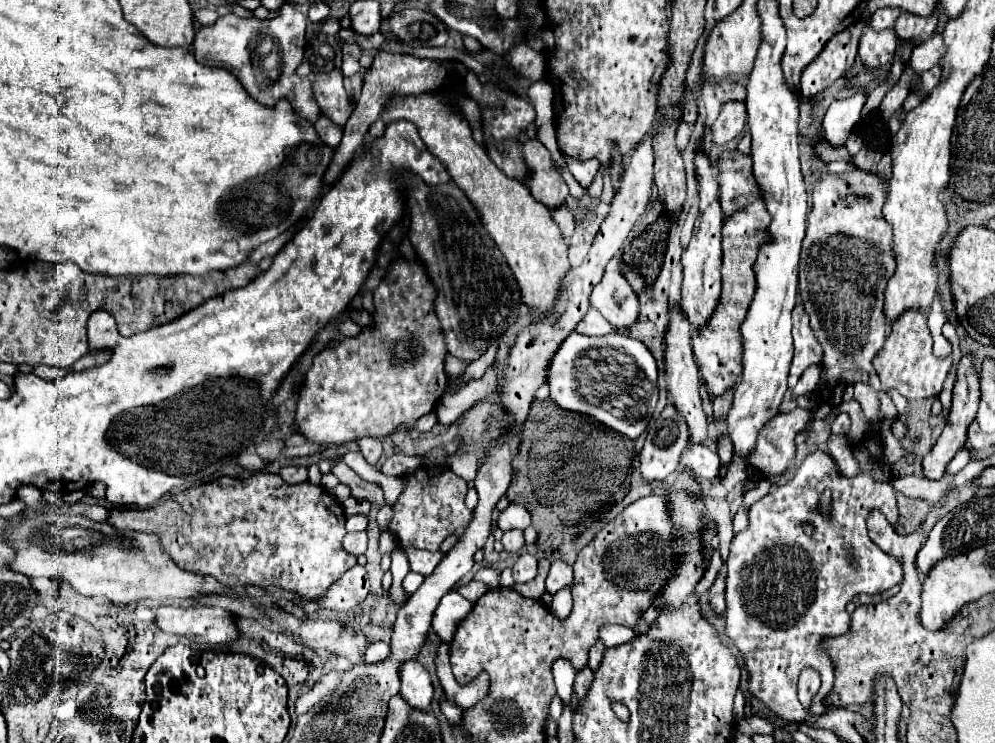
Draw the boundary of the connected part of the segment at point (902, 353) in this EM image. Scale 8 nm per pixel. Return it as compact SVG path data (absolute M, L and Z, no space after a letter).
M906 310L890 324L890 334L886 338L886 344L872 360L880 382L882 392L898 390L906 398L914 400L934 400L940 396L944 382L952 370L952 356L936 358L932 354L932 334L928 330L928 316L920 310Z

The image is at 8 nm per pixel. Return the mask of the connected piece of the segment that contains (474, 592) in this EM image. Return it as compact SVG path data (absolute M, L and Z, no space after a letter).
M468 582L468 584L460 586L456 592L474 604L486 590L488 590L488 586L482 584L482 582Z

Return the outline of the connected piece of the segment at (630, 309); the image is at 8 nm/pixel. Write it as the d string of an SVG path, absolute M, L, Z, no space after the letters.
M612 258L606 266L604 278L594 288L590 302L598 308L612 326L632 326L638 320L638 296L622 274L622 260Z

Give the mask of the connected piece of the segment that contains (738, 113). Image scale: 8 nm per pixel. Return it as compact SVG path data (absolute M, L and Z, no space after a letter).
M728 100L720 110L720 116L712 124L712 142L726 144L738 134L742 134L746 116L748 114L746 114L744 100Z

